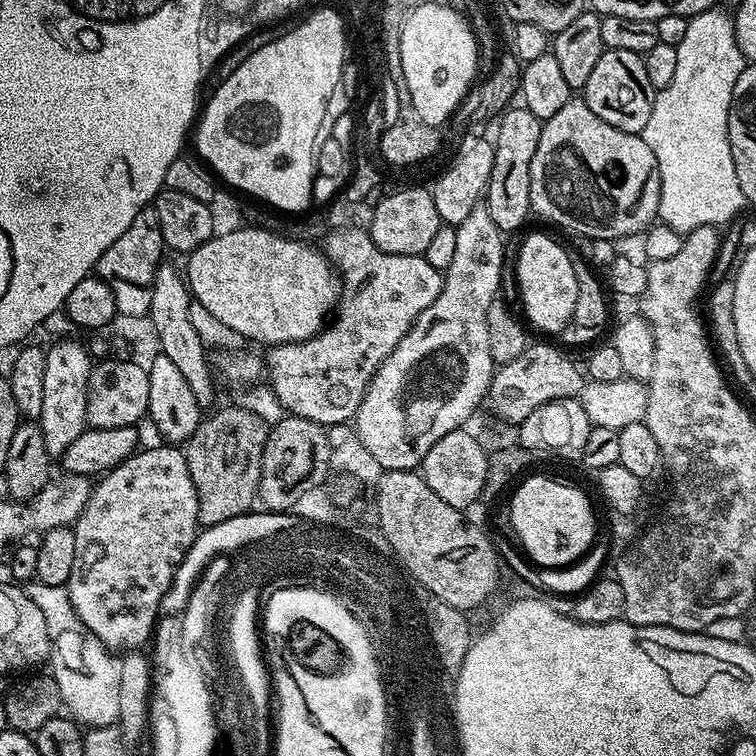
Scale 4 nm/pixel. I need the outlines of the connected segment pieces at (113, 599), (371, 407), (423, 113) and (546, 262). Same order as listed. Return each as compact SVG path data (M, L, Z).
M176 446L163 447L148 449L145 447L143 450L137 450L134 455L126 458L117 468L112 468L99 477L95 481L92 493L82 510L82 514L74 525L78 554L74 558L74 570L70 570L70 578L66 585L70 606L74 606L74 614L78 614L78 618L84 623L85 630L91 636L95 636L101 644L120 654L143 649L151 641L156 627L156 617L160 615L162 598L168 593L168 587L172 584L174 574L178 570L178 566L182 566L190 546L197 538L198 529L201 527L201 522L198 518L198 494L194 490L194 478L190 478L190 466L186 466L186 458L183 451Z
M482 202L455 230L458 239L454 258L444 272L442 294L418 314L399 346L378 366L354 417L362 446L378 458L381 469L390 472L419 469L438 438L467 425L476 407L485 401L492 381L486 310L498 299L506 236L494 226L494 218Z
M426 2L420 12L410 14L408 28L404 28L404 43L401 45L401 72L404 75L404 84L409 88L409 98L416 117L423 117L424 123L437 126L444 126L455 114L456 107L463 100L465 103L477 79L478 36L474 33L468 36L468 28L464 28L463 22L456 20L457 15L449 9L448 6Z
M544 232L526 237L516 256L516 280L520 283L520 300L524 303L526 320L528 315L527 323L540 332L563 333L574 314L574 302L578 302L578 278L574 278L570 252Z

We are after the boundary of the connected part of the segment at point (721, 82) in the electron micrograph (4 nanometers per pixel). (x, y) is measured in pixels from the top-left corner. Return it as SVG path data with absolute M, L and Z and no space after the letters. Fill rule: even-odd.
M711 8L689 19L686 38L676 45L678 70L674 70L670 86L657 91L654 110L650 110L650 122L646 122L642 133L646 146L654 150L654 158L658 162L659 219L681 234L690 233L700 226L727 225L735 221L735 216L746 208L742 186L738 186L738 174L734 170L734 154L730 154L728 133L734 82L738 82L738 74L742 74L746 61L742 50L738 50L733 17L729 13L727 16L722 8Z

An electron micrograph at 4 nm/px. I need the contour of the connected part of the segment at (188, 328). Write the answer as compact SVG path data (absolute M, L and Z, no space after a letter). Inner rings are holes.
M161 262L154 274L150 310L147 314L152 319L151 331L154 336L156 332L156 340L160 343L159 351L166 358L170 358L174 366L178 366L178 370L189 383L194 398L198 398L201 409L208 410L217 403L215 402L217 381L214 379L214 370L210 365L210 356L207 356L209 353L191 322L190 312L194 301L188 290L185 273L181 269L179 272L174 265L168 263ZM212 376L214 381L212 381Z

